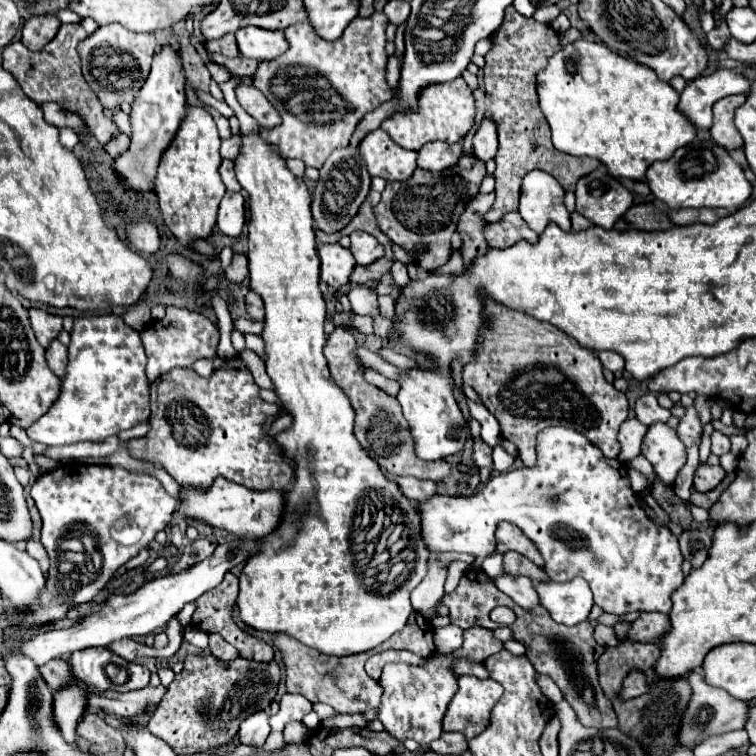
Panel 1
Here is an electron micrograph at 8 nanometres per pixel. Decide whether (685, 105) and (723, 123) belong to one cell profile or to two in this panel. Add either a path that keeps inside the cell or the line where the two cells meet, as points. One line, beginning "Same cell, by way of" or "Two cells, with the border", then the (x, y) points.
Two cells, with the border (708, 131), (711, 129), (711, 126), (713, 125), (714, 105), (718, 101), (720, 101), (721, 98), (739, 94), (744, 94), (747, 96)

